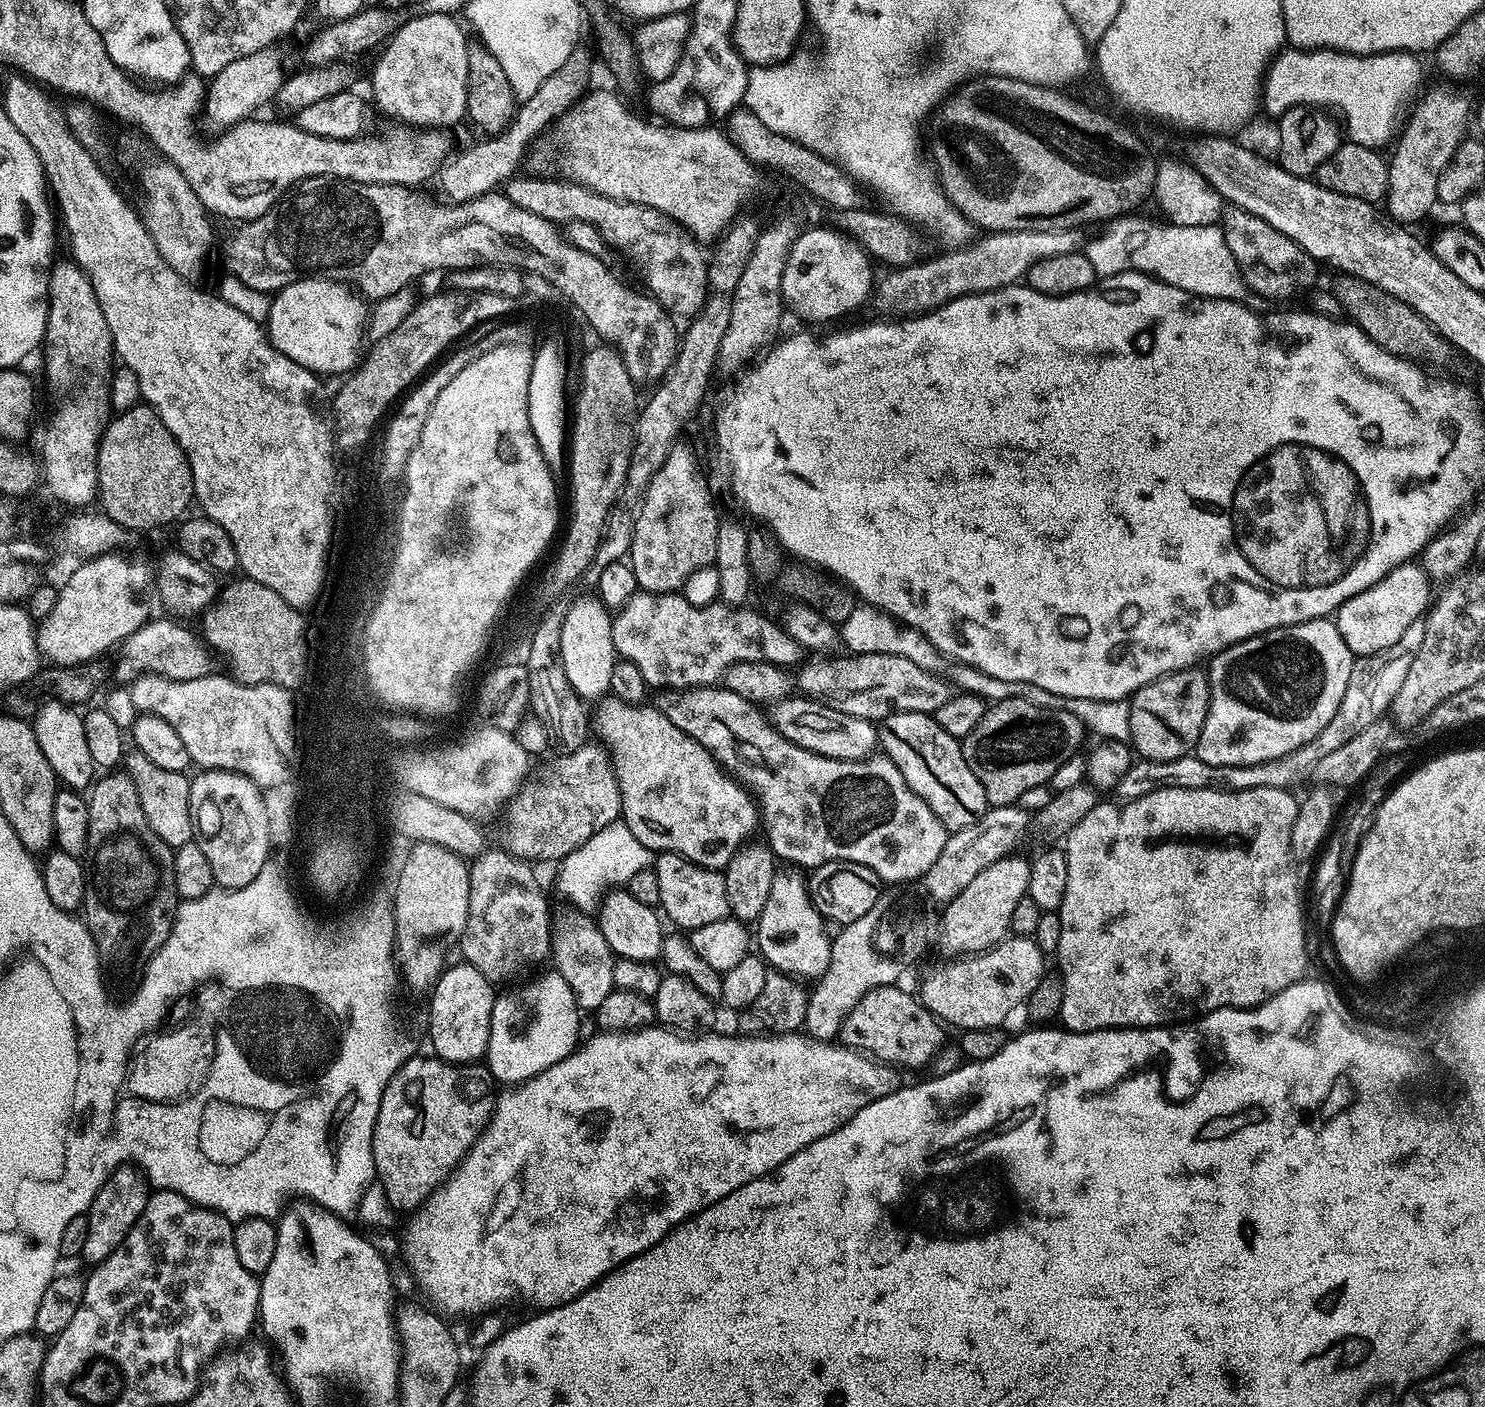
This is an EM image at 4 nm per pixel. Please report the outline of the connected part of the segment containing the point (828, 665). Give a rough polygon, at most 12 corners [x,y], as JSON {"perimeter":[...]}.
{"perimeter":[[843,654],[799,665],[809,700],[879,722],[935,714],[943,675],[910,658]]}

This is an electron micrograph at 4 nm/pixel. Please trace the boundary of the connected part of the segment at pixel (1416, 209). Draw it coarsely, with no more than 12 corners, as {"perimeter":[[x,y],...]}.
{"perimeter":[[1432,88],[1388,160],[1387,215],[1437,203],[1436,178],[1465,139],[1468,100]]}

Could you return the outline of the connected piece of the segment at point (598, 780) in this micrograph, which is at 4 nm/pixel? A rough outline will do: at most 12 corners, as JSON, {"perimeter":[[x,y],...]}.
{"perimeter":[[596,742],[529,775],[504,812],[506,851],[557,862],[621,819]]}

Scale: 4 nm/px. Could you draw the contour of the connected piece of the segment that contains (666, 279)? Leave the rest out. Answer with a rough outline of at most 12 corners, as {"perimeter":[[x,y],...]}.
{"perimeter":[[566,178],[502,193],[551,224],[590,223],[676,318],[709,294],[709,257],[653,208]]}

